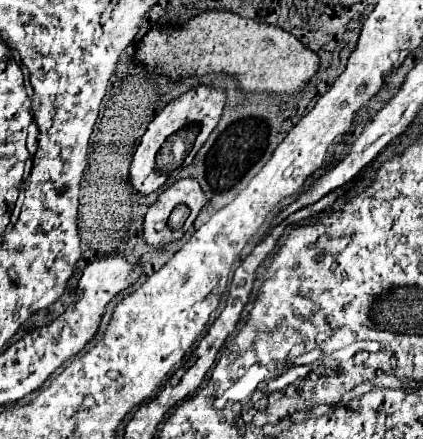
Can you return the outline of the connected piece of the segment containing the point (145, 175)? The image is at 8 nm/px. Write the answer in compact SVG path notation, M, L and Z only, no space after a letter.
M198 85L188 93L180 95L178 99L174 99L172 103L168 103L148 125L134 153L130 167L132 187L142 195L160 189L168 179L168 175L156 169L156 155L196 155L204 145L204 141L208 139L208 135L212 133L212 129L216 127L216 123L220 121L224 103L226 103L226 93L220 85Z

